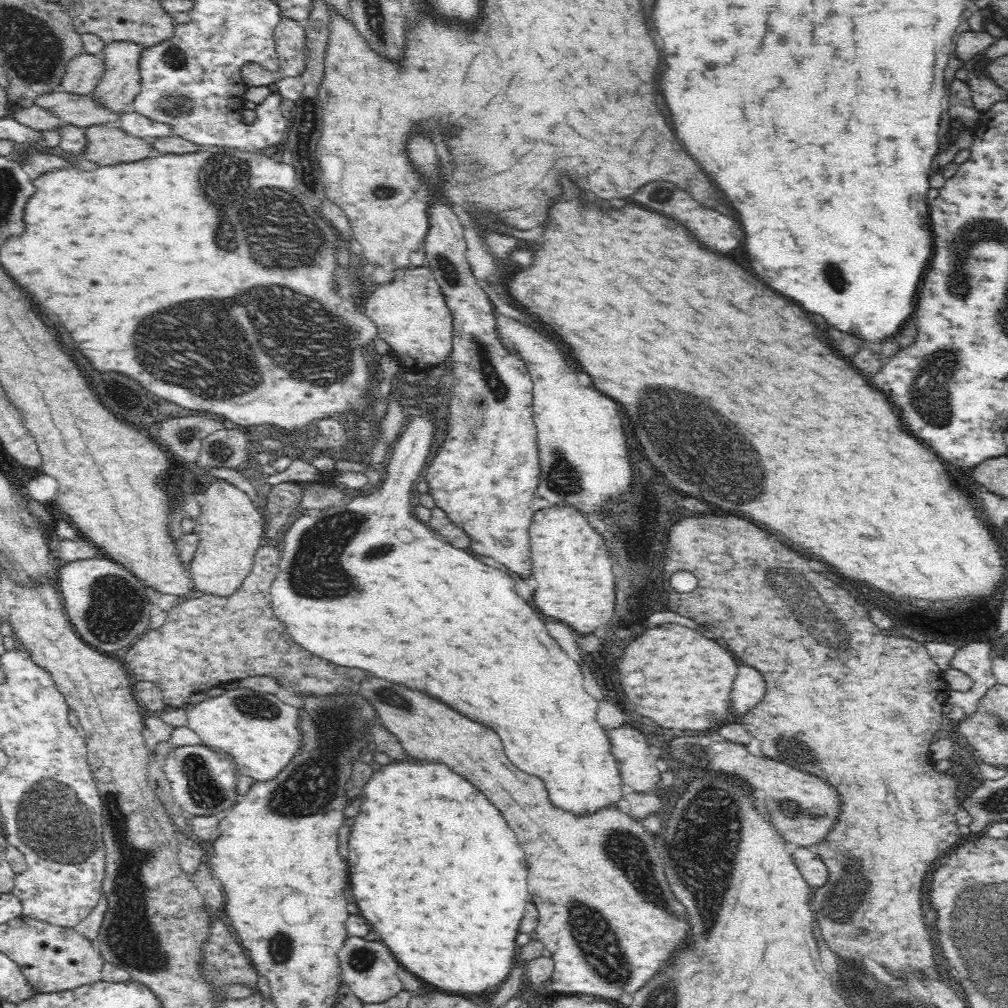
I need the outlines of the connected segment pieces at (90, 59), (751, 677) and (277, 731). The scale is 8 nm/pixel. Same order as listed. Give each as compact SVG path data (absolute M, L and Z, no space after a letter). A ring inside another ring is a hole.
M101 54L76 55L65 66L60 89L74 94L93 93L104 73L105 62Z
M740 664L732 686L732 708L736 712L748 712L756 702L760 702L760 698L764 696L764 688L766 682L762 674L752 666Z
M248 688L225 689L220 696L186 704L184 716L186 716L187 728L200 737L202 745L229 756L239 775L251 776L255 781L272 778L284 766L284 762L288 762L288 758L294 754L294 748L298 748L298 736L294 726L296 708L284 703L276 695L251 691Z

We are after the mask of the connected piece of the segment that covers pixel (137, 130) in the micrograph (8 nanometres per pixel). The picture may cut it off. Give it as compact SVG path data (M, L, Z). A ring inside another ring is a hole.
M131 108L124 111L118 119L120 120L120 127L134 136L162 138L173 134L170 123L156 121Z

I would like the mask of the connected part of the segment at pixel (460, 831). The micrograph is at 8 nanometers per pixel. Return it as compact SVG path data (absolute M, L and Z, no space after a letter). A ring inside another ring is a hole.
M390 764L382 770L374 772L372 778L362 788L362 806L354 818L350 836L348 836L348 872L350 872L350 892L360 910L360 916L370 924L370 928L378 934L378 938L388 946L396 962L406 968L412 976L430 984L433 990L452 994L482 994L488 988L500 984L508 972L510 964L516 956L516 932L524 912L524 902L532 900L526 888L526 866L524 854L516 844L514 834L510 834L504 818L496 812L496 808L484 798L484 794L472 794L472 786L454 776L452 772L440 766L410 766L410 764Z

